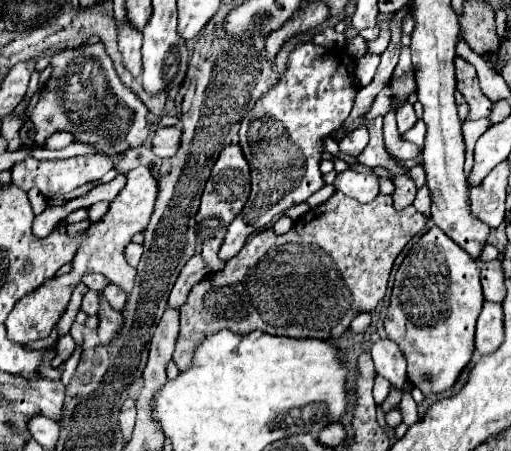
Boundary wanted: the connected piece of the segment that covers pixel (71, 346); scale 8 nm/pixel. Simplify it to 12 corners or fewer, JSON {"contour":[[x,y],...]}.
{"contour":[[71,334],[63,336],[57,342],[57,356],[51,366],[63,366],[71,352],[75,342]]}

